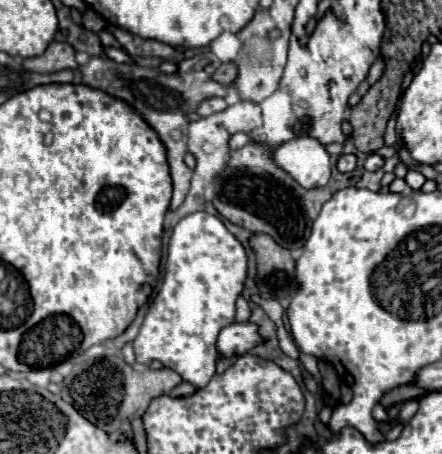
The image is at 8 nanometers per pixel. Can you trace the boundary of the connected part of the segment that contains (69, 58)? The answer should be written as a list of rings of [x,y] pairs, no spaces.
[[[52,42],[42,56],[26,58],[24,68],[30,72],[58,72],[64,68],[78,68],[76,62],[76,50],[68,42]]]

